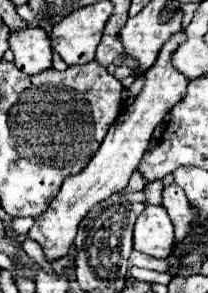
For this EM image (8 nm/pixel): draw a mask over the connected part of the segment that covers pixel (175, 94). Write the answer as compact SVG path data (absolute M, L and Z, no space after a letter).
M184 30L174 34L172 40L168 40L162 46L154 66L148 68L148 72L146 72L146 84L144 84L142 92L136 96L136 100L128 108L122 110L118 120L110 126L96 156L90 160L90 164L78 176L70 176L64 180L58 196L50 202L48 210L36 218L28 236L34 238L42 246L46 260L56 260L56 258L66 256L72 248L74 238L76 238L76 228L78 228L80 220L88 214L88 210L94 204L110 198L114 192L120 192L126 188L130 174L138 168L144 152L148 150L148 142L152 138L154 128L162 122L166 112L172 110L174 104L186 96L186 86L190 80L186 76L182 76L178 70L174 70L170 64L172 50L178 48L178 44L182 44L182 42L184 42Z

